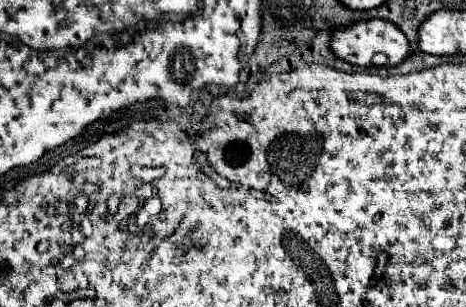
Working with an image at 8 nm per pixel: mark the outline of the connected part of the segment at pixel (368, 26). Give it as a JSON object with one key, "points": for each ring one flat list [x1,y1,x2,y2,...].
{"points":[[367,20,367,22,355,22,349,28,337,30,333,34,333,42,331,42,331,50,345,62,355,64,355,66,373,66,373,56,379,52,385,52,389,56,389,66,397,66,401,64,409,54,409,40,407,36,393,24,387,20]]}

